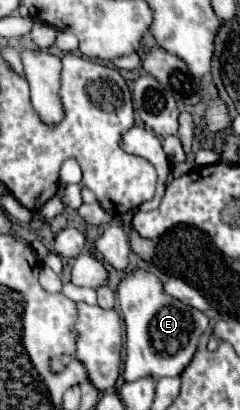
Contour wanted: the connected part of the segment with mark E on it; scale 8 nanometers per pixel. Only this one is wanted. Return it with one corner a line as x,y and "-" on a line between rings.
134,268
118,282
118,302
126,322
126,382
142,376
178,376
192,360
208,316
162,292
162,280
144,268

